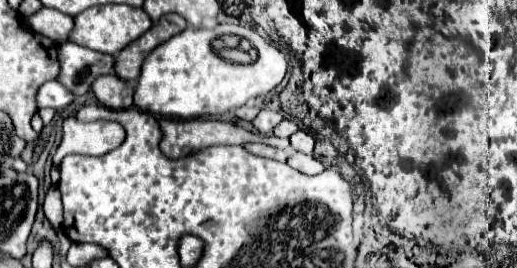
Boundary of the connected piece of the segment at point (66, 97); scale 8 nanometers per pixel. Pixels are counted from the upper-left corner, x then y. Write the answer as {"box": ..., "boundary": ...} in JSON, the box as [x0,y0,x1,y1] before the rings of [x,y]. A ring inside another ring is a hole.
{"box":[36,81,74,109],"boundary":[[[46,81],[44,85],[40,85],[40,89],[36,93],[36,105],[38,105],[38,109],[44,109],[44,107],[62,109],[72,99],[74,99],[72,93],[68,93],[68,89],[64,85],[60,85],[58,81]]]}

